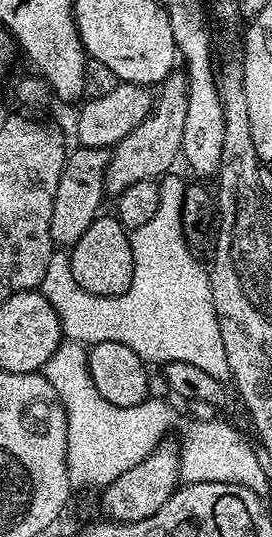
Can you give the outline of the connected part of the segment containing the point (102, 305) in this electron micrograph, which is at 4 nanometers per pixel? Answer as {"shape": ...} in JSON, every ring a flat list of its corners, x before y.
{"shape":[[183,150,177,151,177,154,173,155,173,162,170,163,170,167,167,172,159,179,159,191,158,191,158,203,156,214,153,215,149,222,145,223,144,226,132,230,129,235,130,239,130,250,133,252,133,280,129,283,129,287,126,288,119,296,107,297,93,295,89,291,85,291,77,279,73,276,71,258,62,250,54,250,49,259,49,266,46,268,45,279,42,281,39,291,43,294,43,297,48,299,50,306,57,311,59,322,61,323,64,338,66,340,75,341,85,347,90,347,96,345,97,343,103,342,115,342,115,343,125,343,125,347,130,347,135,351,139,358,148,364,154,365,164,365,169,362,185,362,192,363,193,366,198,367,201,371,206,371,209,375,213,375,215,379,221,382,228,382,230,380,231,368,228,363,228,355,225,353,225,343,222,342,220,324,217,323,216,308,213,307,213,297,212,297,212,285,211,278,208,270,197,261,196,257,187,243,185,237,185,231,183,225,185,226,185,210,184,210,184,195,187,193,188,182,184,179,190,174,189,169,189,159]]}

